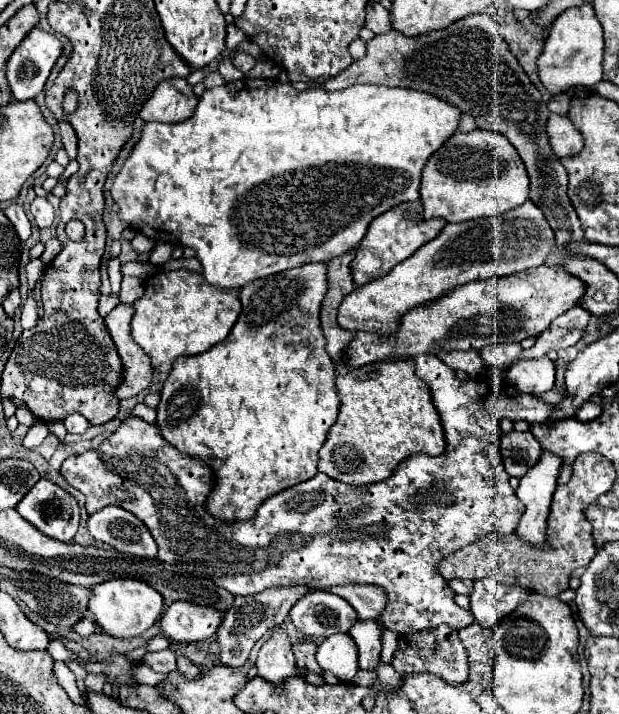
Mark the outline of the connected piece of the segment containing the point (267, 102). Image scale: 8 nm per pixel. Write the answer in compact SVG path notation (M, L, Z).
M242 78L236 82L222 84L218 88L208 88L196 106L196 112L184 124L160 124L160 122L146 122L140 142L134 146L132 154L124 162L120 174L114 178L112 184L112 198L118 204L118 216L132 226L134 230L142 232L144 236L166 242L188 246L196 252L204 268L204 278L218 288L242 288L244 284L264 278L270 274L278 274L302 264L310 262L326 262L332 256L340 256L346 250L352 250L360 244L362 236L366 234L368 224L380 216L382 212L390 210L400 202L418 200L420 188L420 172L432 152L436 152L444 140L456 132L460 122L460 110L452 108L452 104L428 96L426 92L410 90L410 88L388 88L388 86L372 86L372 84L354 84L346 90L338 92L324 92L324 90L304 90L298 92L294 86L280 82L278 78Z

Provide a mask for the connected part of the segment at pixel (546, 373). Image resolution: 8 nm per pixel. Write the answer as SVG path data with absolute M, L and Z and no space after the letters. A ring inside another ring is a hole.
M548 356L536 360L520 360L508 370L508 382L528 394L542 394L554 388L554 362Z

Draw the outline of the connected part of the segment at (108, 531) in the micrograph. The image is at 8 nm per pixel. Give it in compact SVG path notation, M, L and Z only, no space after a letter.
M106 506L88 518L88 532L94 540L104 542L118 552L154 558L158 546L140 518L120 506Z

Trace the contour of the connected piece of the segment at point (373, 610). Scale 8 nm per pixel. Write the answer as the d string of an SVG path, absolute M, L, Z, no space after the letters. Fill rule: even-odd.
M344 586L344 588L330 588L328 592L334 592L350 602L350 606L358 612L360 620L374 620L378 622L380 612L384 612L388 598L386 592L378 586Z

